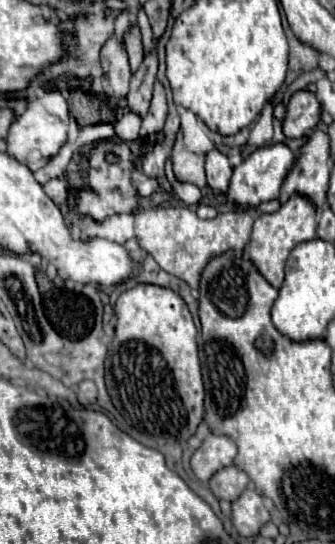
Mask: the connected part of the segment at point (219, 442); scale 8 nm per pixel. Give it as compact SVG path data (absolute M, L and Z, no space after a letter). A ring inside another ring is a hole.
M210 434L202 446L192 454L190 468L198 480L208 482L212 474L232 464L236 456L236 444L226 436Z

